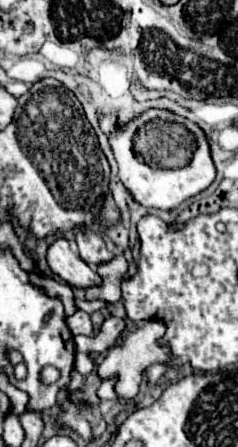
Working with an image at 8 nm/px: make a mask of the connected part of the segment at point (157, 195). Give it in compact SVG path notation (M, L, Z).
M150 109L146 111L144 115L140 115L136 121L130 121L128 125L122 125L118 127L116 125L116 119L110 117L110 115L100 115L100 127L104 131L110 133L110 145L112 145L112 151L114 151L114 157L118 161L118 175L120 175L120 181L124 183L124 187L130 191L130 195L134 197L134 201L138 201L140 205L144 207L154 207L154 209L162 209L162 211L172 211L176 209L182 201L202 193L206 187L212 185L214 177L216 177L216 169L214 169L214 163L212 163L212 157L210 157L210 149L204 149L204 153L192 153L192 161L188 161L188 165L184 165L184 169L152 169L152 165L148 165L144 159L140 159L134 151L134 135L136 131L148 123L148 121L174 121L174 123L180 123L184 127L190 127L192 123L178 117L178 115L172 115L170 111L162 111L162 109Z

